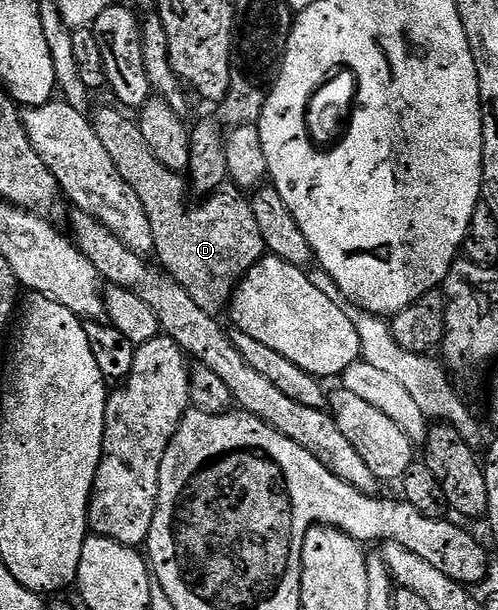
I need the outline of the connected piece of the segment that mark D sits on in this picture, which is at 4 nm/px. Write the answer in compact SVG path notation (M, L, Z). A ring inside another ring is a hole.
M98 108L92 112L92 123L96 130L96 138L104 142L104 150L108 150L108 158L120 170L120 178L136 190L136 198L140 198L140 206L144 206L144 214L148 216L148 226L152 228L154 239L153 255L158 256L157 263L173 278L177 284L188 290L188 298L200 306L200 310L209 316L217 317L218 312L225 313L234 295L239 280L253 264L258 263L266 252L264 242L260 238L260 226L256 226L256 216L252 214L249 199L233 183L223 182L217 189L189 208L186 205L188 184L179 173L168 170L152 150L148 150L148 142L144 142L144 134L140 134L137 119L125 116L125 111L114 108Z

